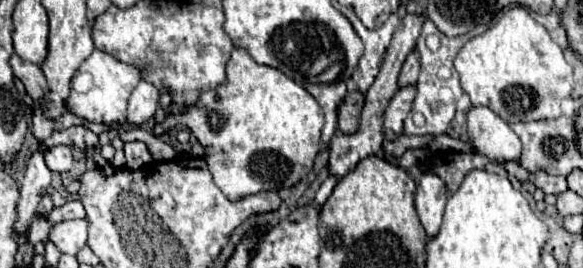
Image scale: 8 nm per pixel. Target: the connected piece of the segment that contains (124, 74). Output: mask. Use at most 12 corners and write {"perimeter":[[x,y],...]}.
{"perimeter":[[95,48],[71,90],[68,110],[109,128],[127,122],[127,100],[141,80],[135,66]]}

